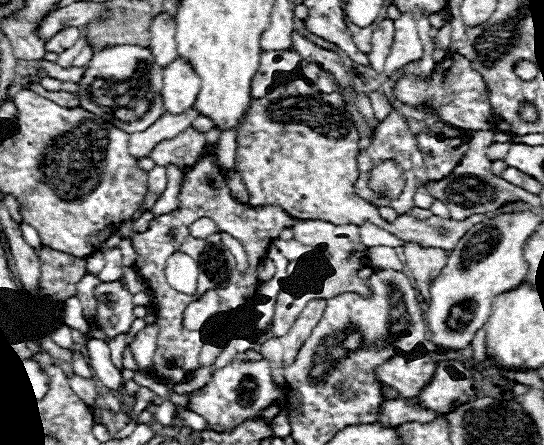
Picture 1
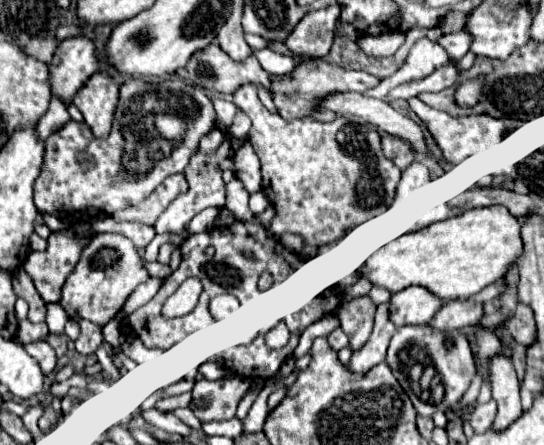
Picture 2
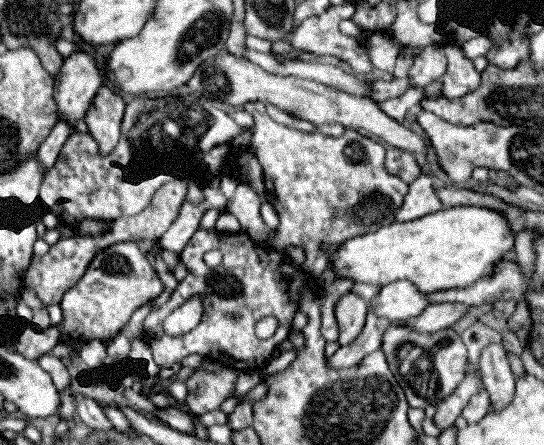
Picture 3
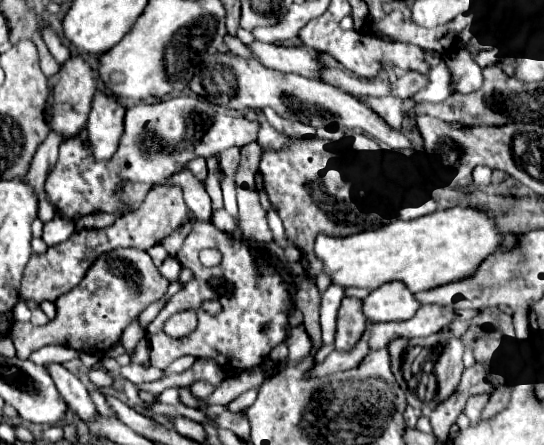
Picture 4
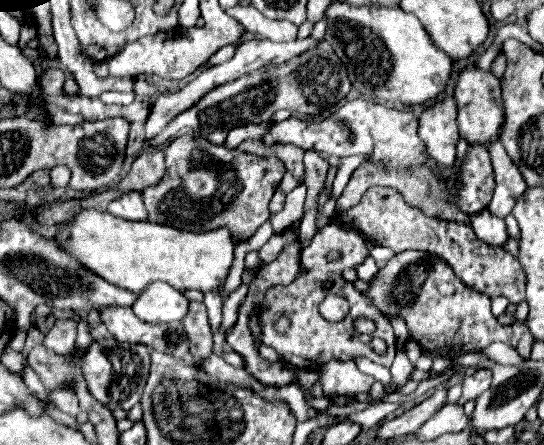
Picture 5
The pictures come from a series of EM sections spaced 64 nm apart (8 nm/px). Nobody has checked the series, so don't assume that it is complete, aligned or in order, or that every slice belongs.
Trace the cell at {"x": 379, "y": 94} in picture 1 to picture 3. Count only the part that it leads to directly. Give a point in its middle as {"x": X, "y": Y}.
{"x": 430, "y": 64}

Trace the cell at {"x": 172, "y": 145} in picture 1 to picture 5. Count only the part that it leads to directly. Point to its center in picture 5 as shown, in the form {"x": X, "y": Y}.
{"x": 196, "y": 324}

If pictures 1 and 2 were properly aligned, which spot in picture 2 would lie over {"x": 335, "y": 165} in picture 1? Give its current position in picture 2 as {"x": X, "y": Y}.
{"x": 312, "y": 142}

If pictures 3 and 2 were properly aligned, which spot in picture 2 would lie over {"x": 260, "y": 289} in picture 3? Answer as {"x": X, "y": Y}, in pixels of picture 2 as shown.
{"x": 252, "y": 278}

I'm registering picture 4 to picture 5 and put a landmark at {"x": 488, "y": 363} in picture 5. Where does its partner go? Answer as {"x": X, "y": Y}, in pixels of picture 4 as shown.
{"x": 55, "y": 363}

